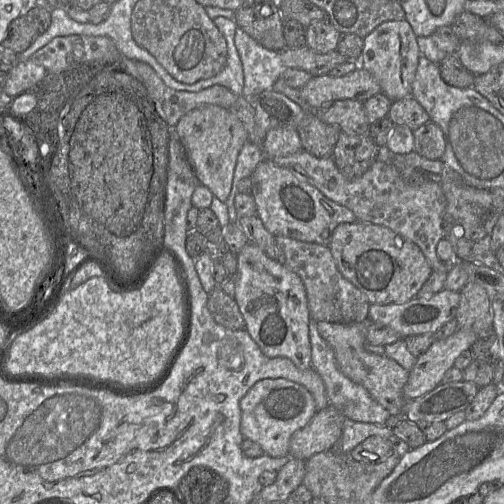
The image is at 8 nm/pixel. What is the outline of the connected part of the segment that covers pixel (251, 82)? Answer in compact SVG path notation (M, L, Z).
M240 27L236 28L234 43L240 56L244 86L242 95L253 96L273 88L287 69L281 61L281 52L271 51L251 38Z

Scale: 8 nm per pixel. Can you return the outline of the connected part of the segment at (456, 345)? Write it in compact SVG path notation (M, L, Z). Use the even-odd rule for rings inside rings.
M458 329L443 340L435 340L429 349L420 355L403 388L407 400L425 395L439 384L444 374L454 365L456 358L469 350L479 337L470 330Z

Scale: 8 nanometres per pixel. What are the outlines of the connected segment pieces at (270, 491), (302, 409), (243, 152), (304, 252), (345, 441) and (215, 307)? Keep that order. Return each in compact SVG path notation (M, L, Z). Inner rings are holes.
M290 458L278 471L275 481L264 486L259 496L268 503L285 502L289 495L302 484L305 475L305 461Z
M284 378L258 381L241 398L239 405L243 438L259 444L264 454L271 457L288 456L292 434L304 427L317 412L312 394L304 386Z
M247 141L241 148L234 170L232 188L225 201L230 222L236 222L237 219L234 199L238 193L239 181L244 177L250 177L258 163L265 158L267 157L265 156L261 145L257 142Z
M274 236L280 261L302 280L310 317L316 322L353 324L369 321L370 303L367 297L337 269L328 246L303 242L284 236Z
M345 417L342 435L337 448L340 452L350 454L358 444L370 436L381 436L388 439L392 435L392 429L386 425L356 422Z
M220 285L208 292L207 307L218 324L231 330L246 329L237 302L234 297L225 293Z

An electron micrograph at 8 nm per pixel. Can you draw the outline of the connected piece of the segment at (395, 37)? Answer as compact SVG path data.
M405 19L384 22L363 40L364 48L359 59L359 66L377 80L381 93L392 102L410 97L421 55L417 37L410 24Z

